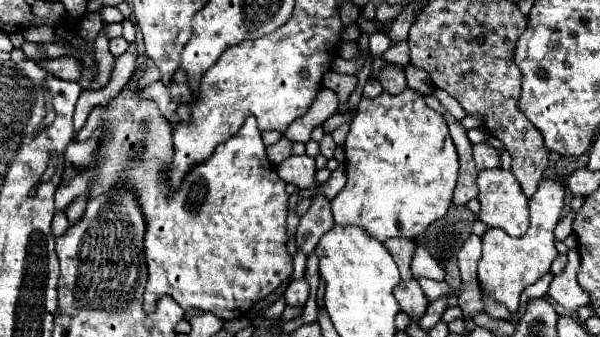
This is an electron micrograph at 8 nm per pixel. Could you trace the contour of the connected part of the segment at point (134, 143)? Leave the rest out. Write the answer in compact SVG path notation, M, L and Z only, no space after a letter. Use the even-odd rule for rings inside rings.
M146 65L138 67L130 81L124 85L124 89L112 97L106 105L98 105L90 111L88 115L88 121L86 125L76 133L76 141L86 141L92 137L94 129L100 129L102 135L98 139L98 147L94 151L94 157L92 157L92 163L88 163L86 167L82 169L74 169L74 167L66 167L64 171L70 171L70 183L60 183L58 189L56 189L56 211L64 211L76 197L80 195L86 195L86 199L94 199L98 195L104 195L106 191L118 187L118 185L124 185L124 189L132 191L132 195L136 197L138 205L140 205L140 211L144 213L144 219L146 219L146 235L144 235L144 255L146 255L146 265L148 265L148 283L146 283L146 291L144 291L144 307L146 307L146 313L152 313L154 311L154 305L156 305L156 299L160 299L162 295L172 295L180 307L184 311L190 311L190 309L202 309L202 311L212 311L216 317L220 317L222 321L232 321L232 319L240 319L240 317L246 317L248 311L264 297L268 297L284 279L288 279L292 275L292 259L288 257L286 253L286 217L288 217L288 193L286 193L286 183L276 175L272 163L268 161L266 157L266 145L262 141L262 133L258 131L258 125L256 125L256 119L250 115L244 125L238 129L238 133L234 137L230 137L226 143L220 143L214 153L210 155L210 159L202 161L202 163L196 163L192 167L192 171L186 173L186 177L182 179L180 187L178 189L170 189L170 169L172 169L172 135L174 135L174 123L170 123L164 115L160 115L160 109L156 105L156 101L152 99L142 99L140 95L140 87L138 87L138 79L142 77L142 73L146 71Z

